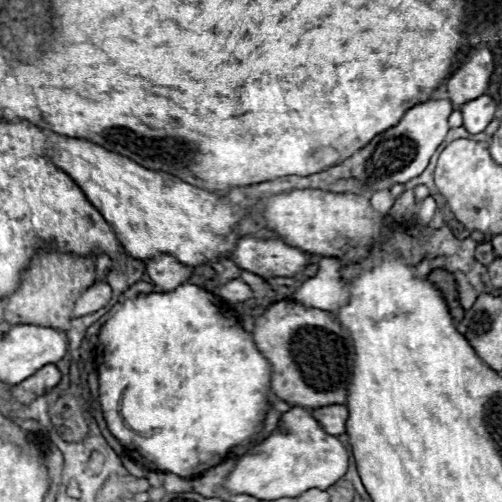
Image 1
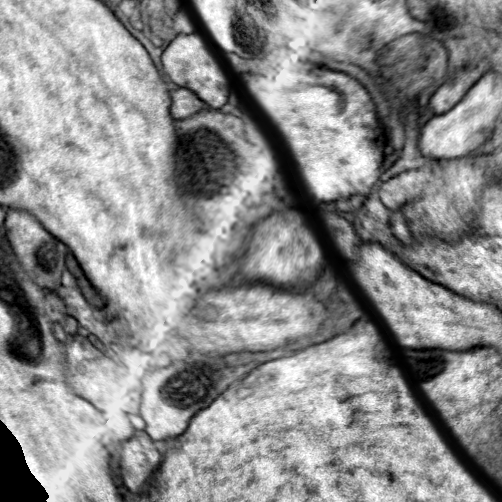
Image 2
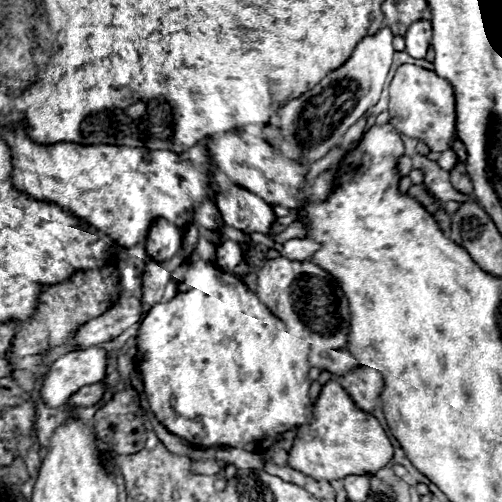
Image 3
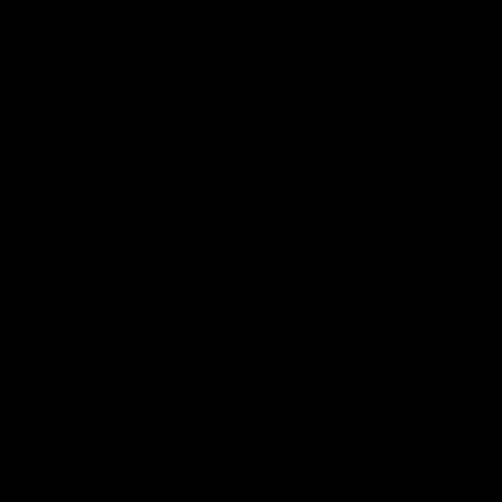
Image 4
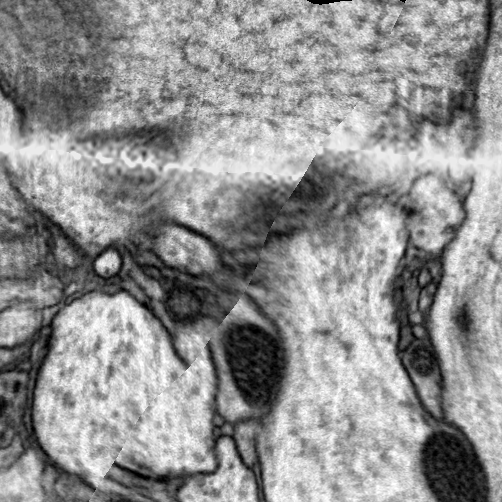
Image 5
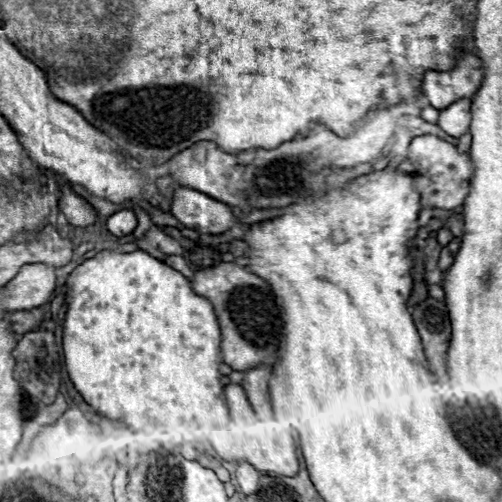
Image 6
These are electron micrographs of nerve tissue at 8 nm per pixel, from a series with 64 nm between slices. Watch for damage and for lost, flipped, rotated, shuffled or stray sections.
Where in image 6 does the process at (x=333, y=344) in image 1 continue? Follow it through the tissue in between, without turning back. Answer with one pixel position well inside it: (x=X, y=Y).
(x=247, y=311)

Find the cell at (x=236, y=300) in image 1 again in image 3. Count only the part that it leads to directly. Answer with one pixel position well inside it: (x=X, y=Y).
(x=230, y=255)

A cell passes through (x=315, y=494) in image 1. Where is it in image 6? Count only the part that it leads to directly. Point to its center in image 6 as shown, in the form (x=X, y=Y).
(x=248, y=476)

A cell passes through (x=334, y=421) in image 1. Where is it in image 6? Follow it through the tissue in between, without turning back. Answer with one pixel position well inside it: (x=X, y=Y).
(x=254, y=382)

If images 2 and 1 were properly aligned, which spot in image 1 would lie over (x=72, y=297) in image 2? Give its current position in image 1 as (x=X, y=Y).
(x=469, y=282)

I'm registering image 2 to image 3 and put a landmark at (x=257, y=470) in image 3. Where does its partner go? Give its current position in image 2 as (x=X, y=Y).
(x=244, y=56)

